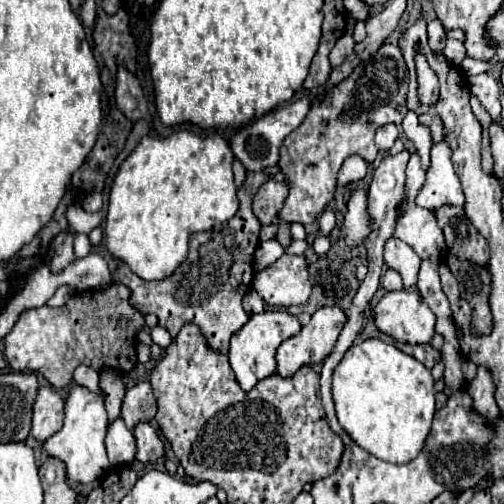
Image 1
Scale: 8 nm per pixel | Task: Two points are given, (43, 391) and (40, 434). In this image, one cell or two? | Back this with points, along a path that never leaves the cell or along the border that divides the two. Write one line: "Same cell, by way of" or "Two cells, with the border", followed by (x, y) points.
Same cell, by way of (49, 420)

